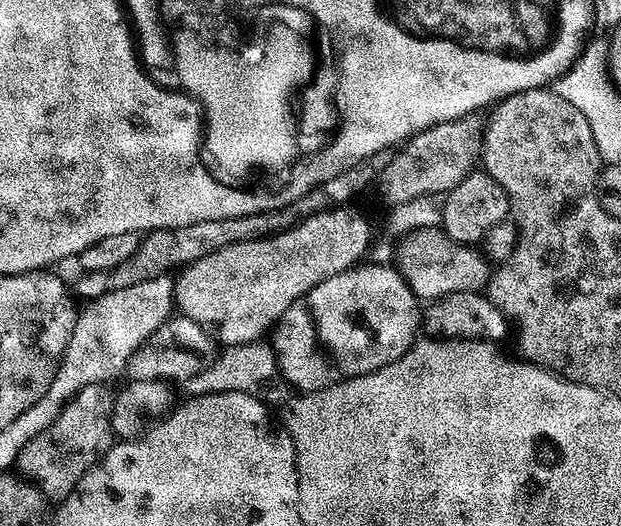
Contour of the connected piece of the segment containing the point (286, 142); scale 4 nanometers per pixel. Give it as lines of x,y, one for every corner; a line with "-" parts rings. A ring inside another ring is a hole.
280,21
272,22
270,31
270,51
258,67
246,67
231,55
214,55
207,47
202,47
194,40
194,31
183,29
173,32
174,68
178,74
177,86
195,100
204,116
204,151
214,158
213,166
226,175
250,175
253,171
278,171
294,159
298,151
298,135
294,132
296,115
290,98
297,87
302,87
314,71
314,51
310,43
294,27

